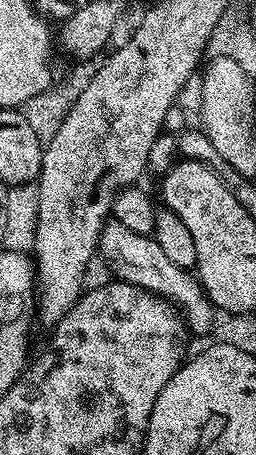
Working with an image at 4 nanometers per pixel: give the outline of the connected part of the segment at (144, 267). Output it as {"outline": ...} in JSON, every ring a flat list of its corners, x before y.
{"outline":[[111,218,98,237,98,251,110,262,111,269,118,274,115,276,121,282,142,287,146,291,153,292,154,295,161,295,168,301,172,300,180,305,183,303,187,313,190,314,191,321,196,326,208,326,212,304,206,298,202,284,191,272,189,275,180,264,173,263,169,253,156,240,157,238,148,235,132,233,132,229,127,229,124,225,120,225,120,221]]}

